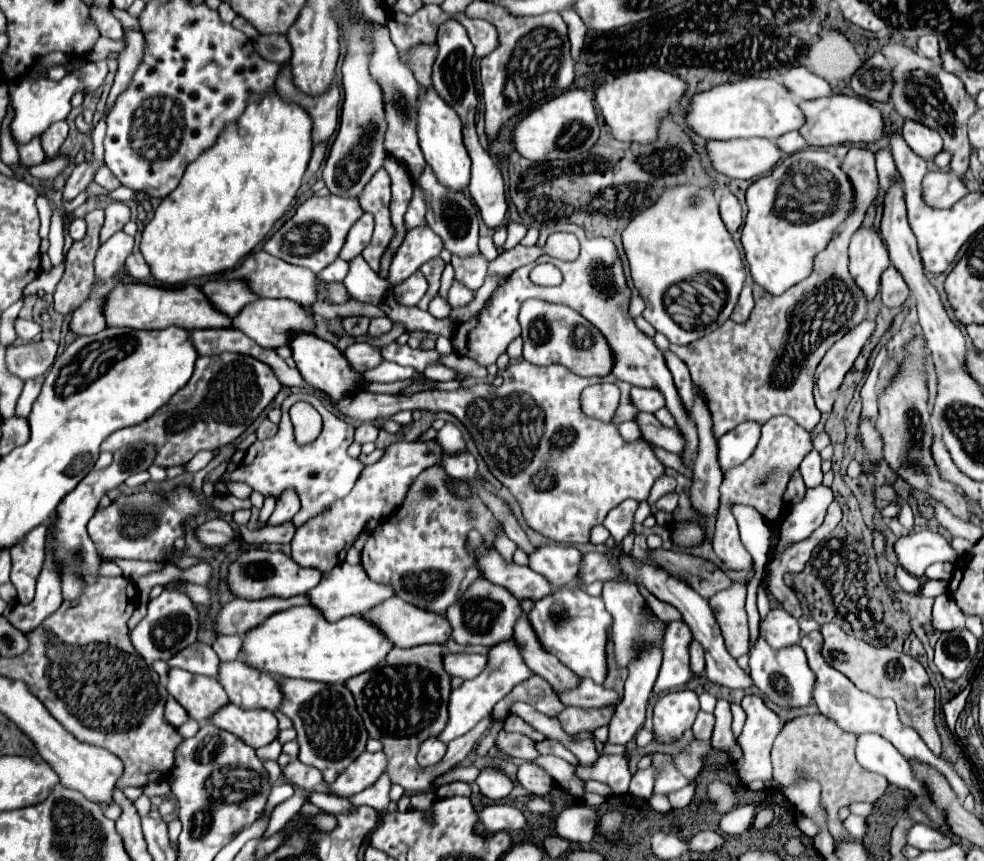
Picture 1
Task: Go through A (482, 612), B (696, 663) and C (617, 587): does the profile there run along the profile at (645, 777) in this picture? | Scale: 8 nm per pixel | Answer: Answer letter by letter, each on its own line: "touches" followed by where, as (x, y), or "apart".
A: apart
B: apart
C: apart

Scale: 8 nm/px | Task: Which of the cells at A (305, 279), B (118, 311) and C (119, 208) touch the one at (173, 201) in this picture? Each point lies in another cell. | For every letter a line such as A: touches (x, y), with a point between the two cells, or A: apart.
A: touches (238, 265)
B: touches (178, 286)
C: apart

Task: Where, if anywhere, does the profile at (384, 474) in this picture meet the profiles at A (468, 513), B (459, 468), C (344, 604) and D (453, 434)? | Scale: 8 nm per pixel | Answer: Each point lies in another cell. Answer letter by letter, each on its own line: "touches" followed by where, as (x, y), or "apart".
A: touches (407, 491)
B: touches (440, 458)
C: touches (335, 566)
D: touches (439, 446)

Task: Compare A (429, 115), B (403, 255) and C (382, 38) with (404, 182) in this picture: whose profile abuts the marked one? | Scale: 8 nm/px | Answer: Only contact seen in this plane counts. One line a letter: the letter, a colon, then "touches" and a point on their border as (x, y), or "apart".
A: apart
B: touches (395, 254)
C: touches (402, 164)

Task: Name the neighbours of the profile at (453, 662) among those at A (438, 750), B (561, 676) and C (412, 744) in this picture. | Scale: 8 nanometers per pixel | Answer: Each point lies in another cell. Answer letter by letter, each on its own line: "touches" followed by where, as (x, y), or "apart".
A: apart
B: apart
C: touches (444, 667)

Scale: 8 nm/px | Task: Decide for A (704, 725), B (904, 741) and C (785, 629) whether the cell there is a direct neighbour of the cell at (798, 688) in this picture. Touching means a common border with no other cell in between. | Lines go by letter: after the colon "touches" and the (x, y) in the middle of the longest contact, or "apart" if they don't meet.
A: apart
B: touches (809, 669)
C: touches (774, 647)

